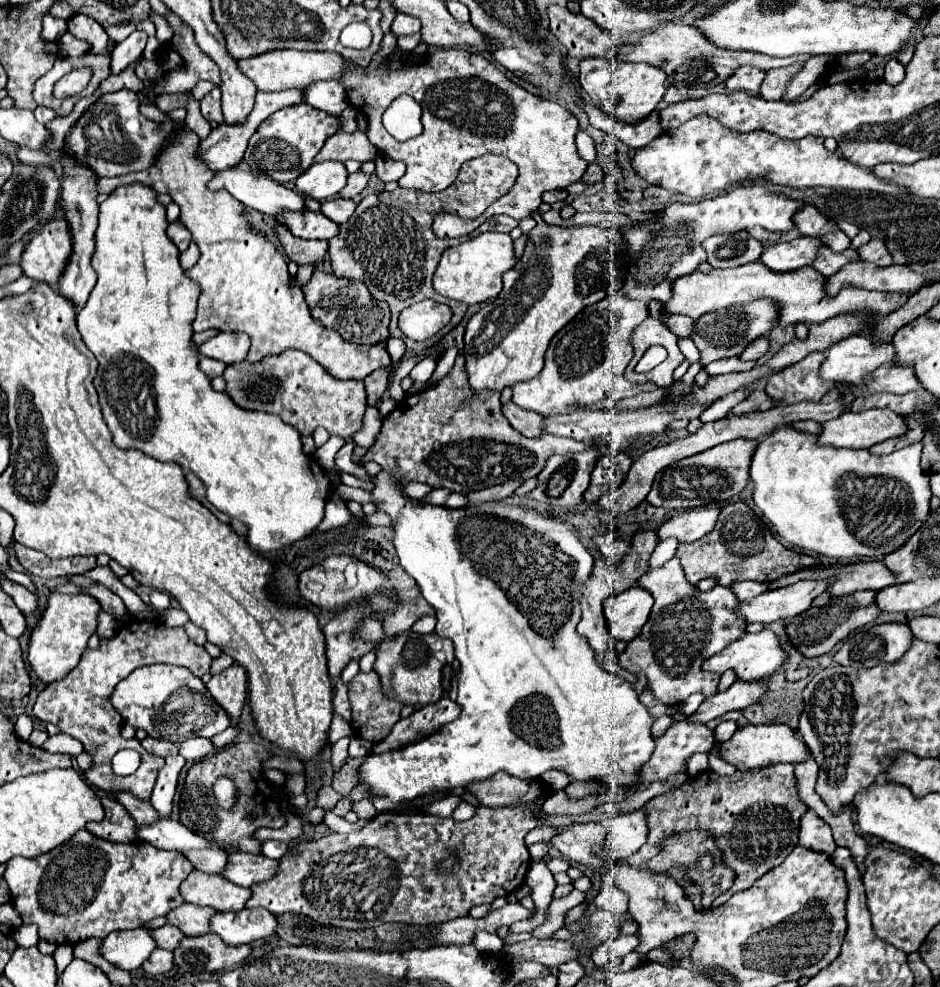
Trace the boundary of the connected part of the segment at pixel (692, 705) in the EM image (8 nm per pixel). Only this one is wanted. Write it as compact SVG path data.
M700 692L690 695L680 706L680 711L685 715L694 713L704 701L704 695Z

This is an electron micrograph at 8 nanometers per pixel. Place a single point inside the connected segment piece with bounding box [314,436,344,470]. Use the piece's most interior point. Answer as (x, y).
(325, 454)

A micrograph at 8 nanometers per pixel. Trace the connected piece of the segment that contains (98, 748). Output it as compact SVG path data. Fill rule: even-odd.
M134 620L124 624L114 638L102 640L98 650L84 650L80 662L76 668L72 668L62 680L48 684L40 690L36 704L34 704L34 716L44 724L54 724L60 728L60 732L74 736L82 742L84 752L92 756L92 764L88 770L84 770L84 780L98 790L114 796L118 792L130 792L136 798L148 802L152 796L152 788L158 778L158 770L162 768L164 760L146 752L142 744L132 738L126 740L120 734L122 728L122 716L114 710L110 704L110 694L116 688L116 684L126 678L132 670L148 664L158 662L170 662L170 664L186 664L186 668L194 676L204 676L210 672L212 656L198 644L194 644L184 628L170 628L160 620ZM132 748L142 756L140 768L132 776L116 776L110 768L110 758L122 750Z

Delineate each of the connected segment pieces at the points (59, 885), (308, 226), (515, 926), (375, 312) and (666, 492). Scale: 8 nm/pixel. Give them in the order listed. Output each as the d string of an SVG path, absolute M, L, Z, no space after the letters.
M76 832L70 840L38 860L14 858L6 862L4 880L12 892L12 906L20 912L24 924L36 924L42 940L52 944L78 944L88 938L106 938L114 930L134 930L146 922L166 916L170 910L184 904L180 884L194 870L190 860L178 852L162 852L152 844L114 844L98 840L90 832Z
M284 212L278 222L286 224L290 232L298 238L314 238L314 240L330 240L338 236L340 224L334 224L330 218L326 218L320 212L304 212L304 214L294 214L294 212Z
M532 862L530 872L526 876L526 884L532 890L532 900L536 906L536 914L528 920L515 922L510 926L514 933L532 932L534 928L542 926L548 920L548 906L552 902L552 894L556 888L556 882L552 878L552 872L544 862Z
M314 270L312 280L306 286L302 286L302 290L312 318L318 320L324 328L336 330L344 340L352 344L378 344L388 336L388 306L386 302L372 300L368 288L362 282L336 278L334 274Z
M732 440L732 442L724 442L720 446L714 446L712 450L704 450L700 454L694 454L690 458L684 458L668 468L664 468L662 472L658 472L652 490L648 494L648 502L652 506L662 506L666 510L678 510L678 508L696 508L696 506L710 506L716 502L726 502L732 496L740 494L744 490L744 486L748 484L748 468L750 468L750 452L754 452L754 444L752 440Z

